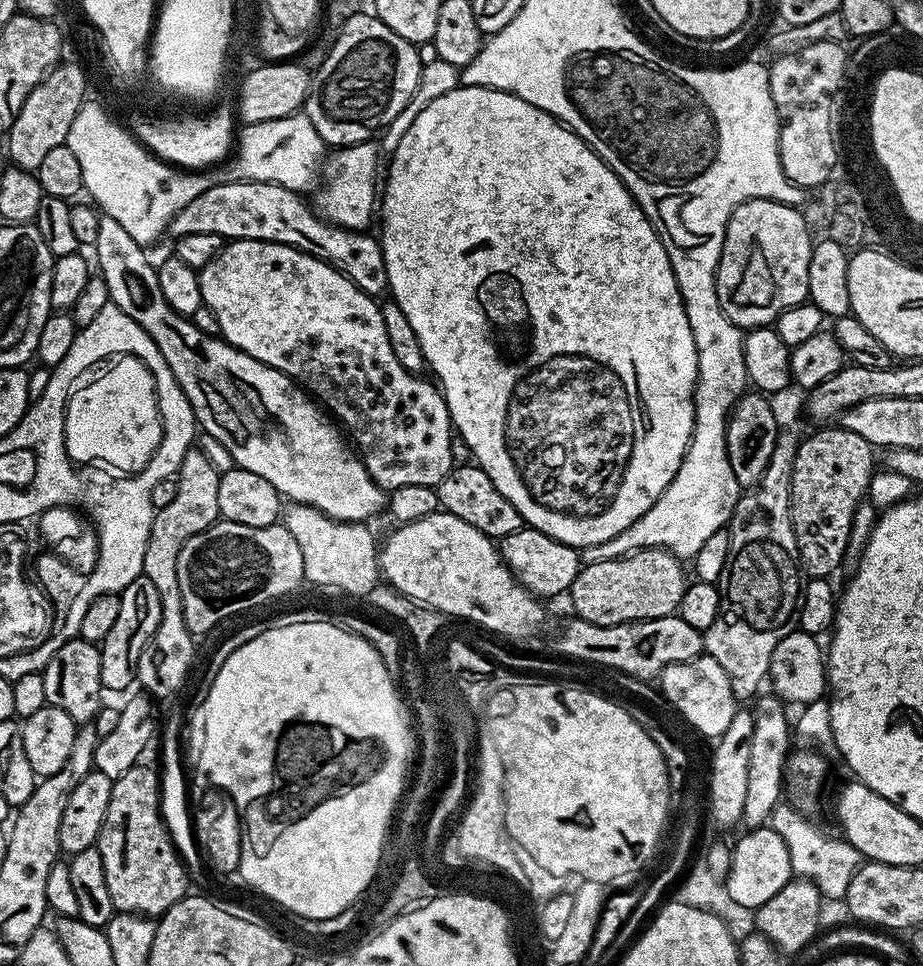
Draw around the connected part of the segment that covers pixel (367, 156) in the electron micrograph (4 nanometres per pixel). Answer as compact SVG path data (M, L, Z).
M375 139L363 140L360 144L345 144L329 151L322 165L322 183L315 189L315 211L343 228L367 229L371 220L373 223L378 208L378 185L382 180L380 152L381 145Z

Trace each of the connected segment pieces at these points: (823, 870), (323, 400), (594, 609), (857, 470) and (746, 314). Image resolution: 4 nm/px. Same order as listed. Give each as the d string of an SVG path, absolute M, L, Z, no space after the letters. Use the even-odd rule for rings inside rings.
M782 802L770 817L770 827L786 842L790 850L790 866L799 879L810 881L820 891L825 901L843 901L850 886L850 878L859 870L862 863L860 851L850 841L839 835L827 836L816 824L807 820L805 813L791 803Z
M234 240L225 243L220 253L206 267L199 269L198 275L200 293L204 299L203 307L211 310L214 318L218 318L219 335L223 340L230 346L250 354L250 358L258 358L258 362L286 374L290 379L296 381L301 388L311 393L342 425L343 431L350 437L355 451L364 461L370 478L379 488L385 490L401 488L402 486L430 486L435 488L437 484L442 482L442 478L446 478L446 474L452 472L454 467L454 461L452 461L454 429L448 413L448 403L444 401L443 391L431 379L428 379L429 381L423 380L425 378L423 375L406 370L406 366L402 366L402 362L398 362L398 358L394 358L390 338L386 338L386 322L382 322L380 304L373 297L366 295L357 284L350 282L350 278L343 276L334 265L322 262L302 250L291 248L285 244L275 244L265 240Z
M639 548L610 562L585 564L570 589L577 617L598 626L614 626L635 620L671 616L679 609L686 587L684 568L673 552L664 548Z
M824 426L821 432L816 432L813 436L805 435L801 439L796 457L794 458L794 470L792 471L792 529L794 530L794 538L798 546L798 554L800 555L800 567L809 577L812 578L828 578L831 577L831 572L835 568L839 569L842 565L842 554L846 554L846 542L850 542L850 530L854 522L854 510L868 495L868 484L871 482L874 473L874 466L872 466L872 452L874 453L873 445L866 442L866 438L854 434L850 430L839 426Z
M747 200L730 214L722 242L722 254L716 271L716 293L724 316L742 330L775 325L776 319L786 310L808 300L810 282L810 254L814 243L813 233L804 221L803 211L777 200Z

